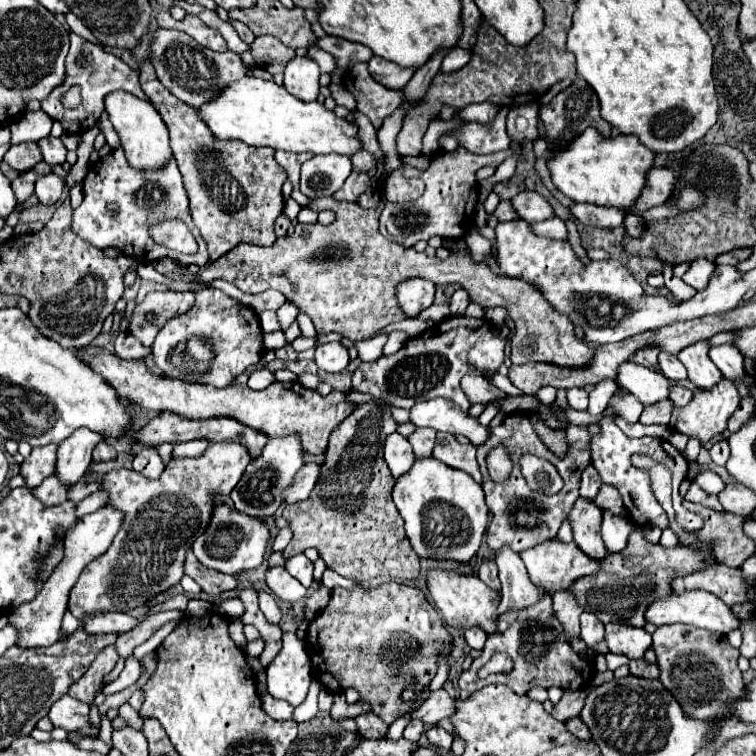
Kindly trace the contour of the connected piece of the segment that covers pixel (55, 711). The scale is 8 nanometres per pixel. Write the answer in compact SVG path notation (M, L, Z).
M65 695L51 707L49 719L53 727L61 727L69 733L81 731L83 735L99 737L99 729L93 729L89 723L89 705L73 699L71 695Z

